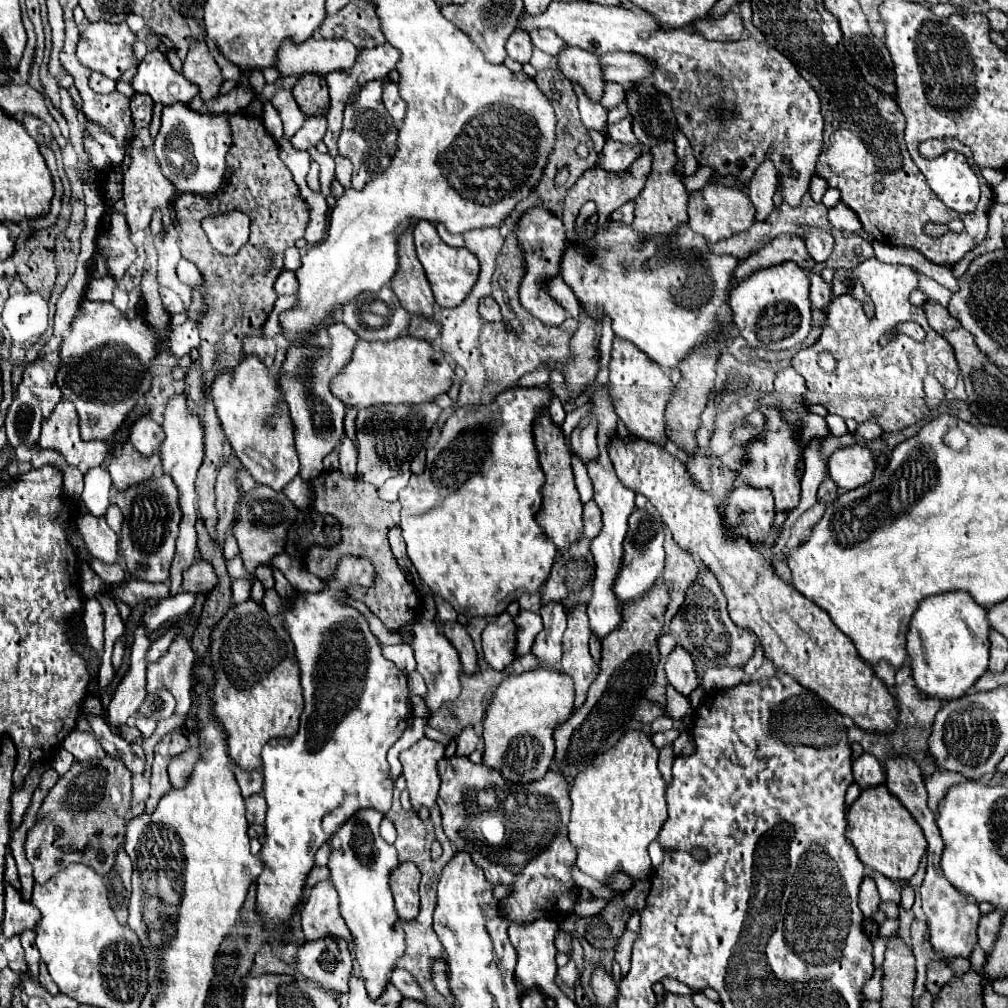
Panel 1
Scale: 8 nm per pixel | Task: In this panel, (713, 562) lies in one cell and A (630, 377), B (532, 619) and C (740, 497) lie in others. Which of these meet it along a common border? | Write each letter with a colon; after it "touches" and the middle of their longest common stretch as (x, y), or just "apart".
A: touches (648, 440)
B: apart
C: touches (732, 531)

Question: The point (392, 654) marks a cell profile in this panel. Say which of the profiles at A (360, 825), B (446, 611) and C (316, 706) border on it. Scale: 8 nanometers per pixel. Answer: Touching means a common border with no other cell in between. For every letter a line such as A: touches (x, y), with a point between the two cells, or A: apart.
A: apart
B: apart
C: touches (391, 661)

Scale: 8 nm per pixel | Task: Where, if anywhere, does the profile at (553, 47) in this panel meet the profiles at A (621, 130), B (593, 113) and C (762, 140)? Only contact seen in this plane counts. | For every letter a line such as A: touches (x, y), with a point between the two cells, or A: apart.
A: apart
B: apart
C: touches (552, 30)

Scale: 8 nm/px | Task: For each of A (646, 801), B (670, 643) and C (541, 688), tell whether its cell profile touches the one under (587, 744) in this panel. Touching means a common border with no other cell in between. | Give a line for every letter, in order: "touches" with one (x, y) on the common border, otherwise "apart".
A: touches (596, 757)
B: touches (658, 644)
C: touches (553, 737)

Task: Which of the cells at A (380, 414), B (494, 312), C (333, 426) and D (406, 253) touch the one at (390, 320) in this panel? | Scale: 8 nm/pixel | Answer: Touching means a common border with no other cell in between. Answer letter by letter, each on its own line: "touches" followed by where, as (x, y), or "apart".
A: apart
B: apart
C: touches (350, 328)
D: touches (398, 301)

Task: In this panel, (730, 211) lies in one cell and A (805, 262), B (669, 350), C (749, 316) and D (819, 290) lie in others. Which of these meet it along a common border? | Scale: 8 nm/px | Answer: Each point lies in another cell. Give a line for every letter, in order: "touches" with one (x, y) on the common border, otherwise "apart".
A: apart
B: touches (698, 233)
C: apart
D: apart

